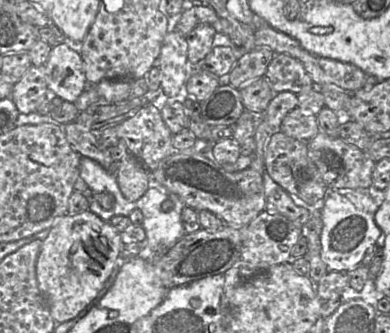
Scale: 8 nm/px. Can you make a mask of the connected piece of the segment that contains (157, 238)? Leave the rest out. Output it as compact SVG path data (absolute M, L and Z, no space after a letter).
M151 185L133 208L139 209L143 214L142 227L146 237L140 243L138 253L138 257L143 260L157 258L185 235L181 221L185 205L177 196L171 195L173 207L169 211L163 211L162 203L166 199L166 192Z

